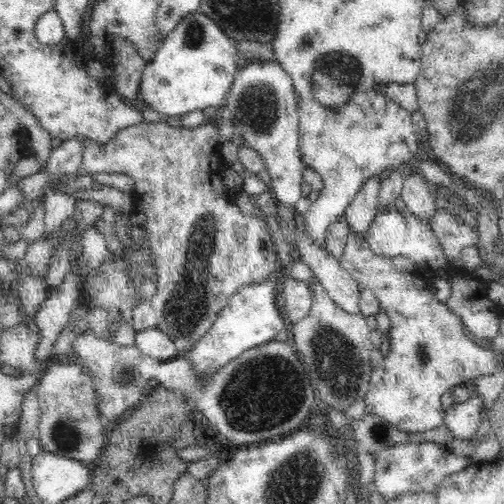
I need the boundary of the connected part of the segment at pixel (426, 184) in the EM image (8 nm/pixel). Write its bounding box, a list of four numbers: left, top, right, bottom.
[401,168,439,221]

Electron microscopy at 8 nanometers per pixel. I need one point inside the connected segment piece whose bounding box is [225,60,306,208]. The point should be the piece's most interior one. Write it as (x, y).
(262, 103)

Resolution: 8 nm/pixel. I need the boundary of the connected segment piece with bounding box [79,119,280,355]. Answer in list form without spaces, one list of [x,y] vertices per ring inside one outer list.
[[[168,119],[152,123],[143,120],[136,126],[123,128],[103,145],[83,138],[83,157],[79,175],[109,172],[125,174],[134,179],[136,212],[145,214],[142,240],[139,246],[147,246],[156,269],[156,293],[134,306],[131,326],[134,332],[158,329],[167,334],[177,352],[184,355],[212,328],[228,299],[244,285],[256,284],[269,277],[279,266],[277,251],[268,230],[266,219],[245,215],[236,203],[230,201],[229,190],[222,181],[226,164],[221,155],[219,127],[209,123],[196,128],[177,126]]]

